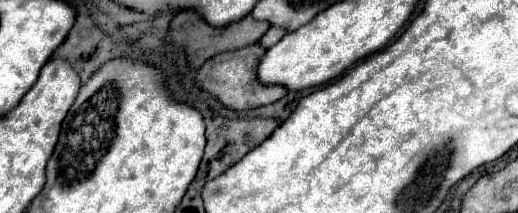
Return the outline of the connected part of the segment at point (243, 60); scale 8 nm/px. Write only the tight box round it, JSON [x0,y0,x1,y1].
[196,43,286,111]

